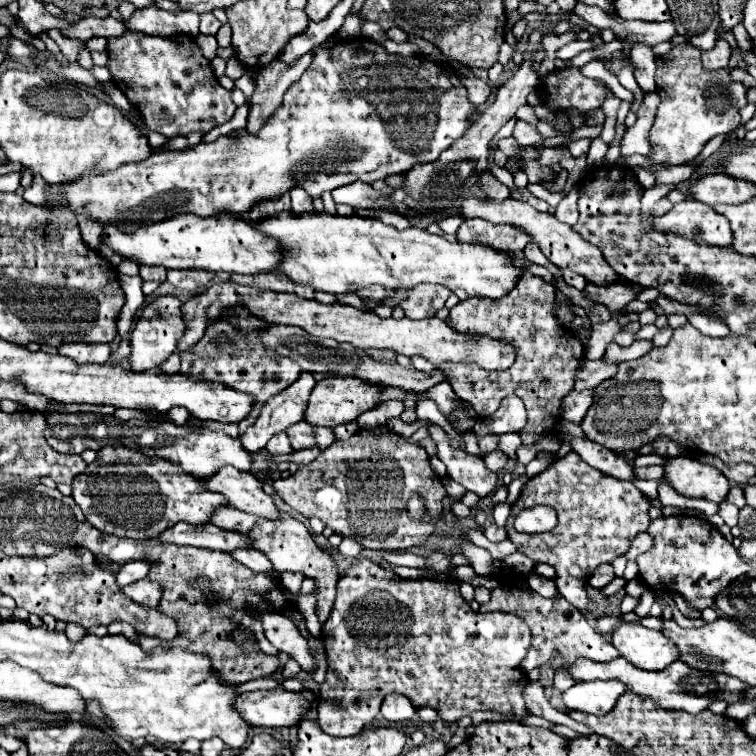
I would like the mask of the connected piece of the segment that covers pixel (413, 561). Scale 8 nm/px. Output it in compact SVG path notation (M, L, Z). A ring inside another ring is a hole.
M386 552L384 559L392 565L406 566L412 568L425 568L426 558L417 556L410 552Z

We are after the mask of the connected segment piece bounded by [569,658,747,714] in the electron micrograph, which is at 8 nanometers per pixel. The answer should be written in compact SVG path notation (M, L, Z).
M615 658L611 662L591 662L591 660L577 660L575 664L569 666L571 676L579 682L579 680L619 680L623 684L627 684L627 688L639 696L651 698L655 704L659 704L661 708L669 708L669 710L687 710L691 714L699 714L703 710L707 710L707 706L715 700L725 700L727 704L739 702L747 698L747 684L743 684L741 680L735 680L731 676L723 676L723 674L711 674L711 672L699 672L691 666L687 666L685 662L677 660L675 664L657 670L657 672L649 672L649 670L641 670L635 668L631 662L627 662L625 658Z

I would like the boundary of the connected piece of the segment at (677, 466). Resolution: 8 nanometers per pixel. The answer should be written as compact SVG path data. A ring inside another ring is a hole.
M669 458L665 464L665 478L679 494L705 498L715 504L725 502L731 488L721 470L693 458Z

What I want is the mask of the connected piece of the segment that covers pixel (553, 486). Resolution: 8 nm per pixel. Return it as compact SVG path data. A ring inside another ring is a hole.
M569 452L567 456L555 460L545 472L533 476L523 488L521 488L521 496L519 500L511 506L511 516L507 520L507 534L509 540L517 546L517 550L521 550L521 554L525 554L527 558L531 558L533 562L547 562L549 566L553 566L557 570L557 588L561 592L561 596L565 600L569 600L575 608L583 610L587 606L587 590L585 590L585 570L589 568L597 568L601 562L611 562L617 556L623 556L629 546L631 540L639 534L645 532L649 526L649 508L651 502L649 498L635 488L633 482L627 480L615 480L611 476L603 476L603 472L595 472L595 468L591 468L589 464L583 464L583 460L579 456L575 456L575 452ZM547 504L551 508L557 510L559 514L559 524L555 530L551 532L543 532L543 534L521 534L513 528L513 520L515 516L531 506L541 506Z

